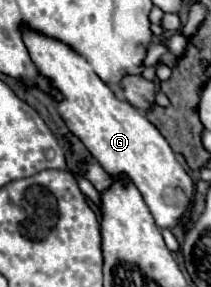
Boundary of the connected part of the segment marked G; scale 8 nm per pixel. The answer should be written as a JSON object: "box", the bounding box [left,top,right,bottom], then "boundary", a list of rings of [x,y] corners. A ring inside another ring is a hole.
{"box":[19,23,193,229],"boundary":[[[25,23],[19,25],[19,31],[39,75],[43,75],[61,95],[61,99],[55,99],[55,107],[69,131],[89,149],[107,173],[125,173],[135,183],[157,227],[171,229],[179,225],[193,197],[193,181],[177,163],[175,153],[159,129],[139,109],[129,105],[129,101],[119,97],[105,81],[101,81],[89,61],[69,45],[47,37]]]}

